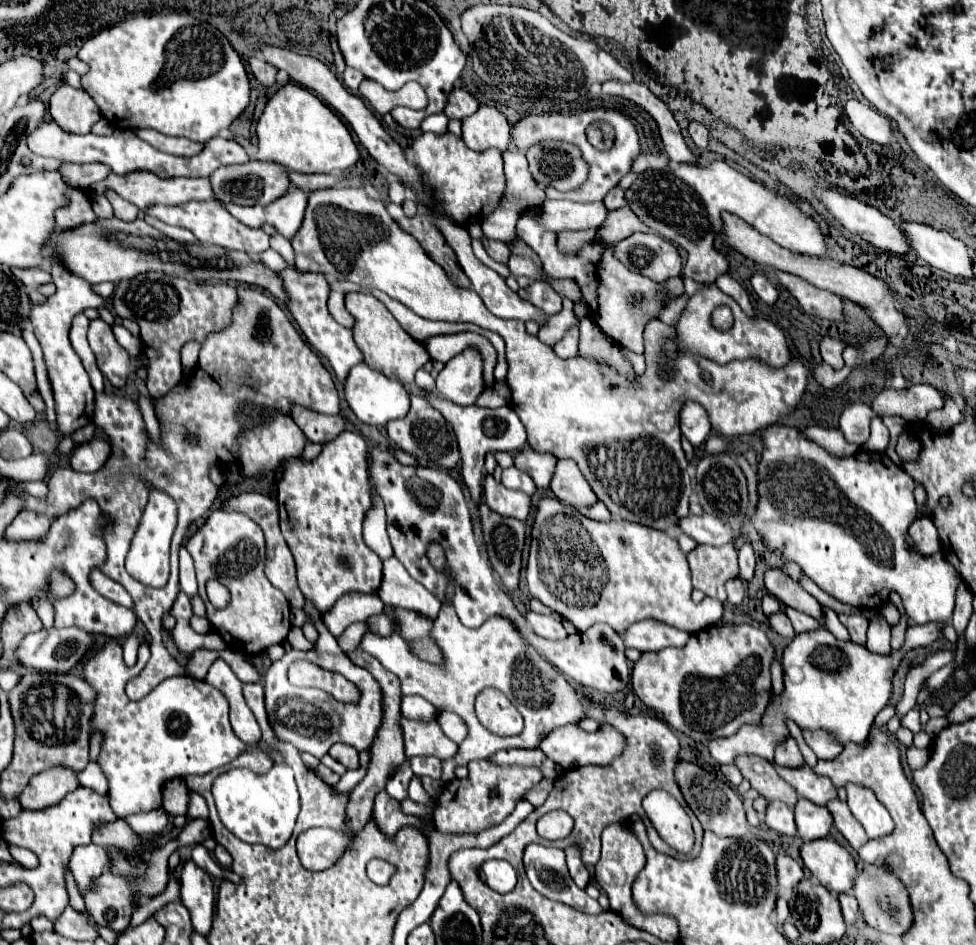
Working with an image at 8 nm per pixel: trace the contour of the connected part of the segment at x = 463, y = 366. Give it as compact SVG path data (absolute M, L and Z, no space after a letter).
M466 348L444 366L436 378L436 386L444 398L458 406L474 404L484 390L482 354L476 348Z

